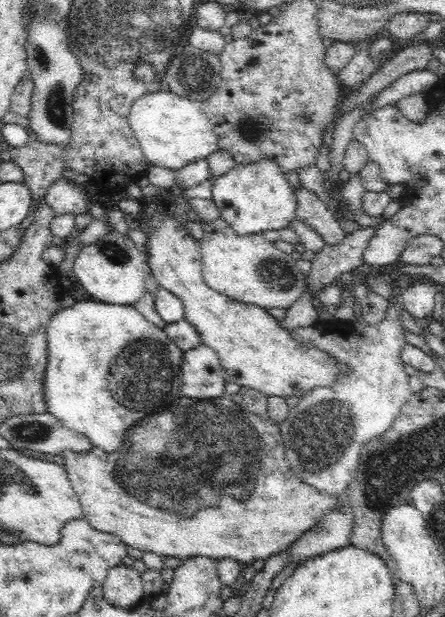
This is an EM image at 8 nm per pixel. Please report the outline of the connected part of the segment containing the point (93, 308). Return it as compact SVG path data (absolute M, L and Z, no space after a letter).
M90 300L75 302L73 306L63 307L55 312L45 330L47 340L47 360L46 368L43 372L43 399L47 407L47 412L55 416L64 425L64 428L70 429L72 432L85 436L92 447L100 448L102 452L116 452L122 449L124 445L123 436L136 421L157 412L162 412L170 402L174 402L181 396L180 388L180 362L184 350L178 348L166 335L163 329L149 323L142 317L139 311L135 310L132 305L122 304L106 304L100 301Z

